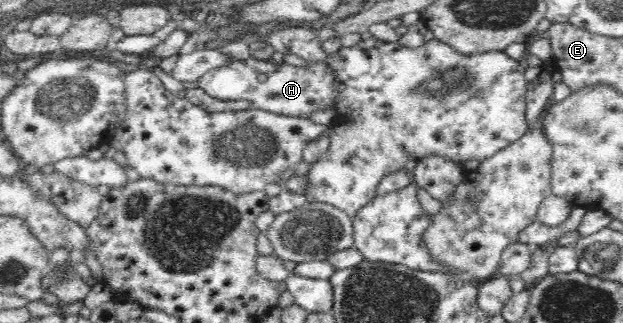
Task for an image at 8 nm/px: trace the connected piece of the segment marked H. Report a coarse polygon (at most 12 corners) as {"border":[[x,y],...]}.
{"border":[[252,56],[209,70],[198,87],[270,113],[309,118],[339,93],[322,62]]}

